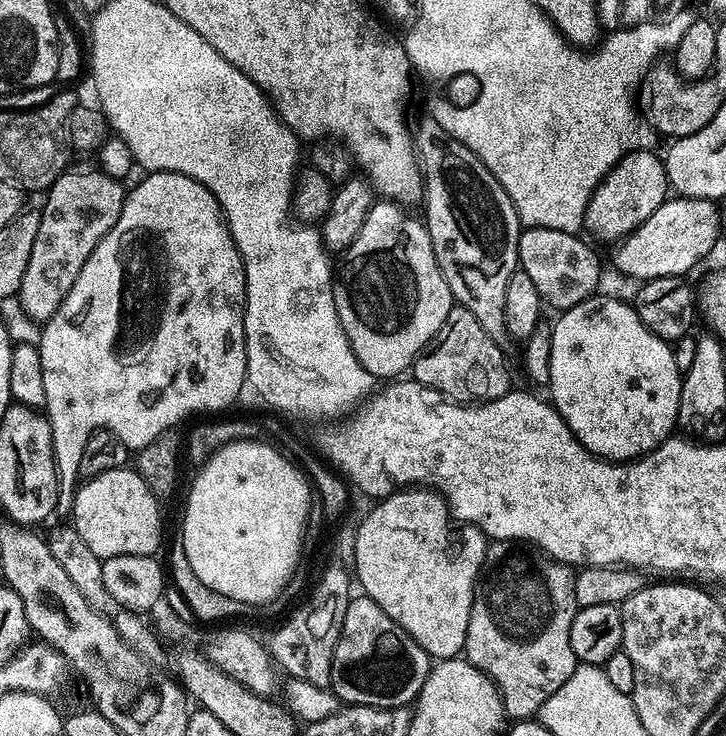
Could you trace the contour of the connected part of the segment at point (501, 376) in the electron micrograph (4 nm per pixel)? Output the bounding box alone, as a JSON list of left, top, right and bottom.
[410,306,510,402]

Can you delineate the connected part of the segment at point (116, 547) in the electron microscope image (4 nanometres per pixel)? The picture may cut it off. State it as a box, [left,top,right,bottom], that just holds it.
[70,466,161,561]

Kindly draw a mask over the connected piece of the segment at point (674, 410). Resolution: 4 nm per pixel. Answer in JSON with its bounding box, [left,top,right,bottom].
[547,294,682,462]

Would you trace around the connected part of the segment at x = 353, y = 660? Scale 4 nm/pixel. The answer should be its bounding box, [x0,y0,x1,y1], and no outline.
[330,594,433,708]

